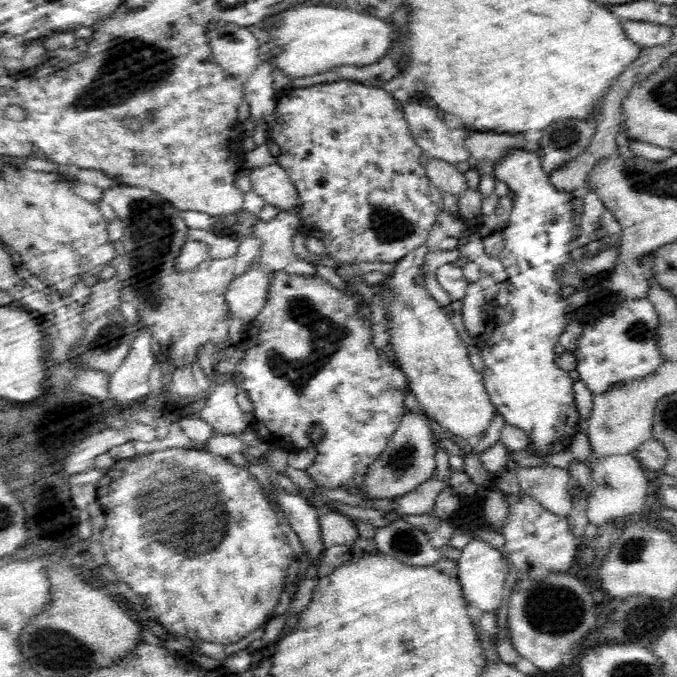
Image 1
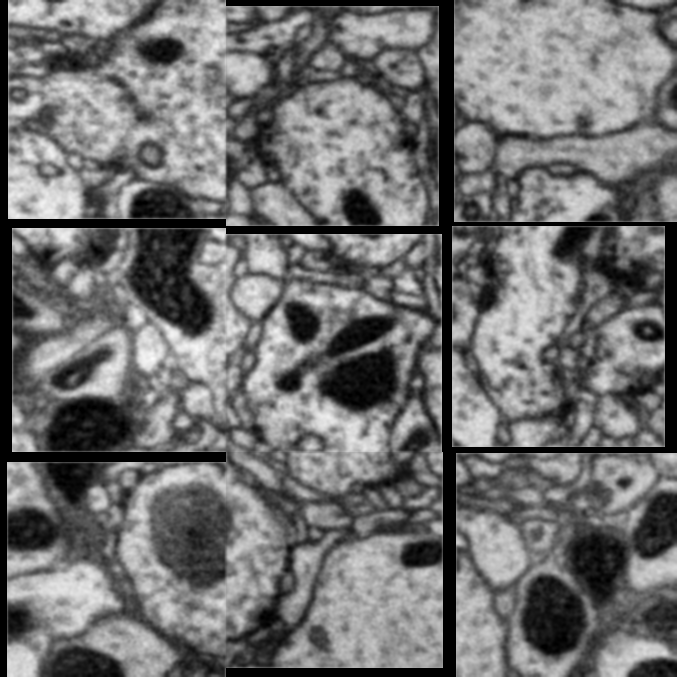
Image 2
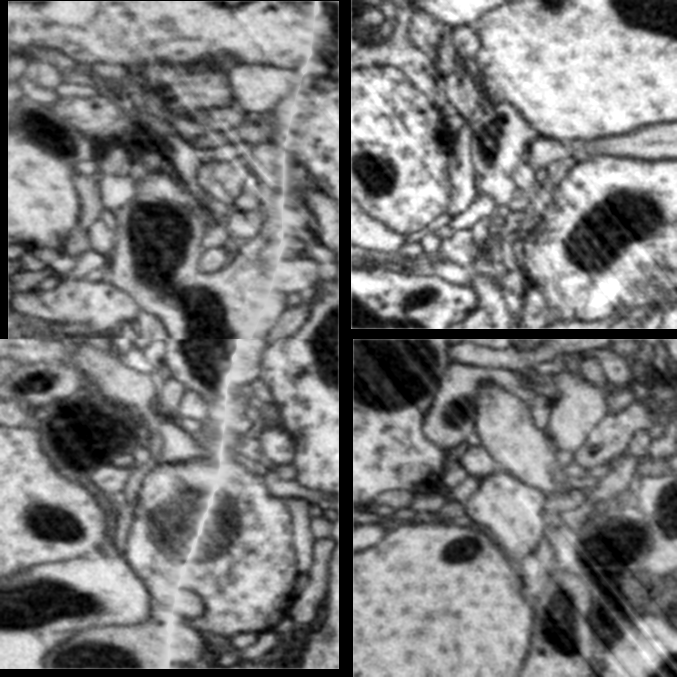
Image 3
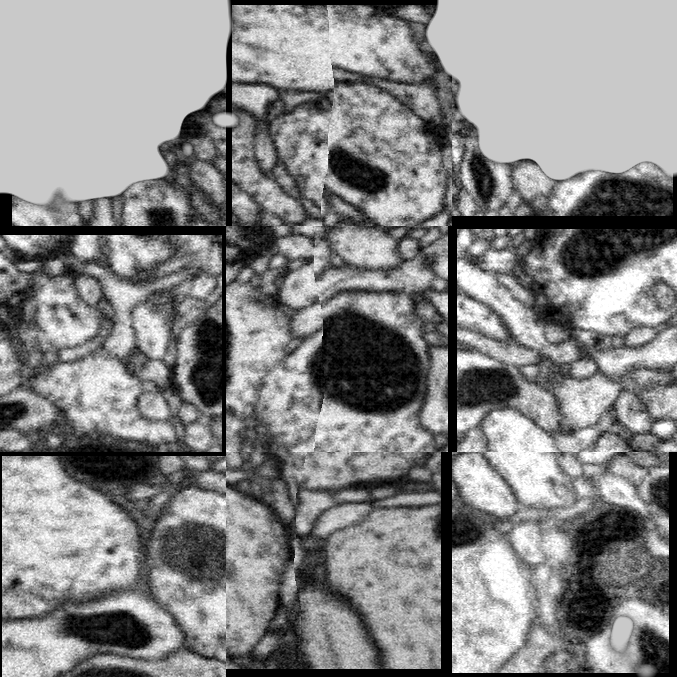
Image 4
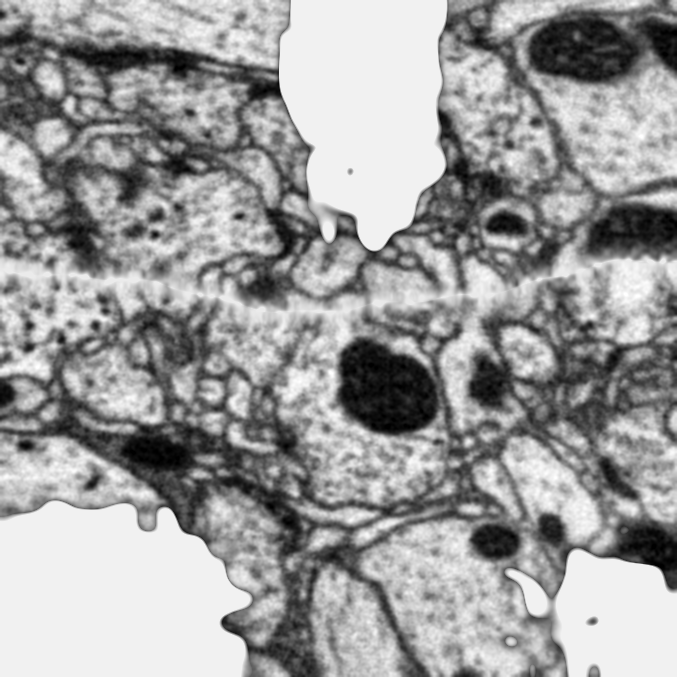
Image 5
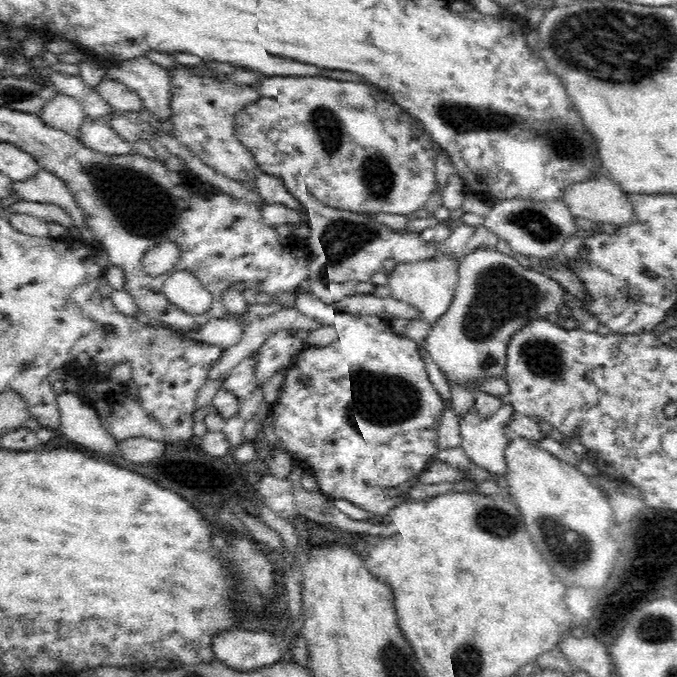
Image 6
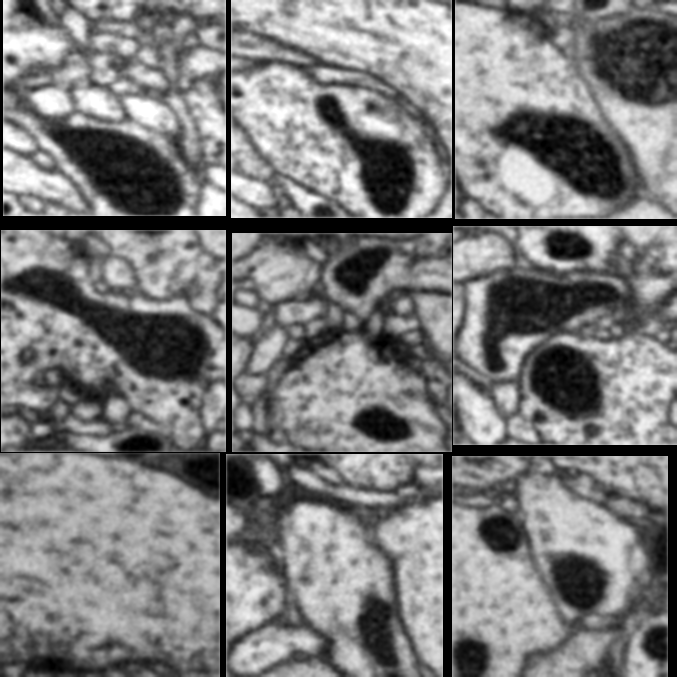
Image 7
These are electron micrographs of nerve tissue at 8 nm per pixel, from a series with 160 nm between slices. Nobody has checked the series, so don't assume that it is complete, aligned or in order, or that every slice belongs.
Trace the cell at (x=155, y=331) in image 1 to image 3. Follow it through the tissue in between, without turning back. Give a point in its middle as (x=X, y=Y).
(x=220, y=325)

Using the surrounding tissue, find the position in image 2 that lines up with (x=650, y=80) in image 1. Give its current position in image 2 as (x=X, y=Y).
(x=652, y=76)

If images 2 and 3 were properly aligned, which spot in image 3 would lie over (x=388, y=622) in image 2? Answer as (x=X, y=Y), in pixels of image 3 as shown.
(x=412, y=626)

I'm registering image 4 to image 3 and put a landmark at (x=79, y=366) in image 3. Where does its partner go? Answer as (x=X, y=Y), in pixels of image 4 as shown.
(x=76, y=390)

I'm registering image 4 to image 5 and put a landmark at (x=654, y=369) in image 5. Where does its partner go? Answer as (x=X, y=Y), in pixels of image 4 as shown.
(x=652, y=360)

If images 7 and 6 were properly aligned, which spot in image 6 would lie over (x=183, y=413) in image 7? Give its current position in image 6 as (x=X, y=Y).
(x=187, y=421)

